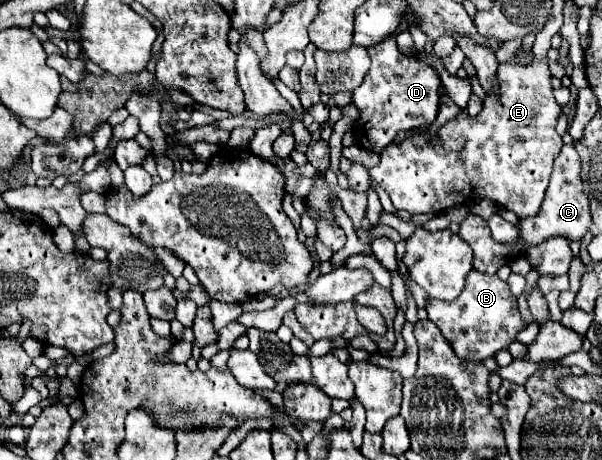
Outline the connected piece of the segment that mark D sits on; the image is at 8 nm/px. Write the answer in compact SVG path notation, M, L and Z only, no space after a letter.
M395 37L367 47L371 67L363 83L353 91L353 103L359 109L359 119L353 125L353 135L361 147L379 153L387 143L395 139L399 131L419 129L423 123L431 123L439 109L439 75L417 55L403 55L397 49Z

